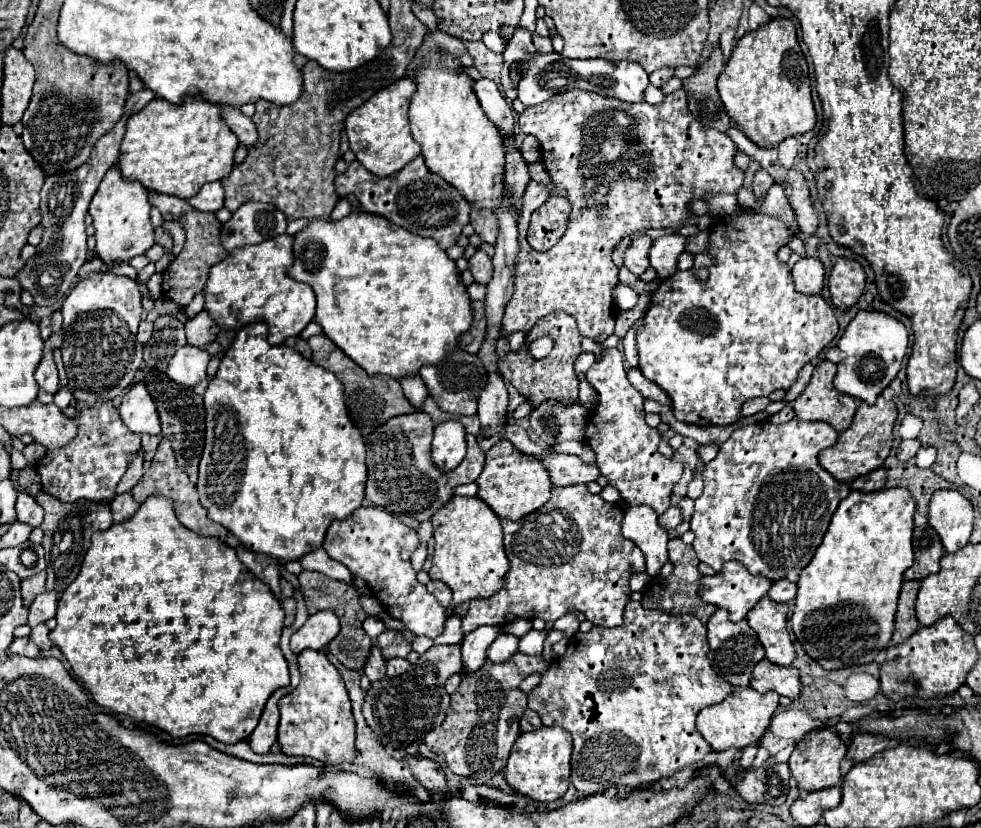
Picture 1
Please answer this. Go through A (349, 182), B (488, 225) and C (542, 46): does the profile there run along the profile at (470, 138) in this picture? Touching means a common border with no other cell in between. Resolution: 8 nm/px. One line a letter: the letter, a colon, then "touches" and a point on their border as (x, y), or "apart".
A: touches (445, 180)
B: touches (481, 207)
C: apart

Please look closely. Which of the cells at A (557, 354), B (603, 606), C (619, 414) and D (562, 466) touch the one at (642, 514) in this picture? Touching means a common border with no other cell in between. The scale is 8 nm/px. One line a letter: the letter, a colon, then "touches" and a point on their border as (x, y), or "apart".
A: apart
B: touches (632, 541)
C: touches (645, 505)
D: apart

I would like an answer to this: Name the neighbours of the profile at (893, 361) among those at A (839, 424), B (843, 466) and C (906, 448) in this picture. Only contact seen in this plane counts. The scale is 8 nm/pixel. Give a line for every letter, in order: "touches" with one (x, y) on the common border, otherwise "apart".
A: touches (838, 389)
B: touches (869, 403)
C: apart

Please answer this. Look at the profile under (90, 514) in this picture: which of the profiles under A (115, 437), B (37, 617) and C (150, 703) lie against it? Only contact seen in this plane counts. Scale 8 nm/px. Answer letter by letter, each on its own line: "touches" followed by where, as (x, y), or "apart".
A: touches (74, 500)
B: touches (53, 590)
C: touches (85, 555)

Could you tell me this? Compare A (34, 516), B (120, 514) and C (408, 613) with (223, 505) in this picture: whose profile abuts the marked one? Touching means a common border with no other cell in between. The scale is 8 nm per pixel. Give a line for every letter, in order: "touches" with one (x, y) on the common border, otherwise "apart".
A: apart
B: apart
C: touches (337, 519)

